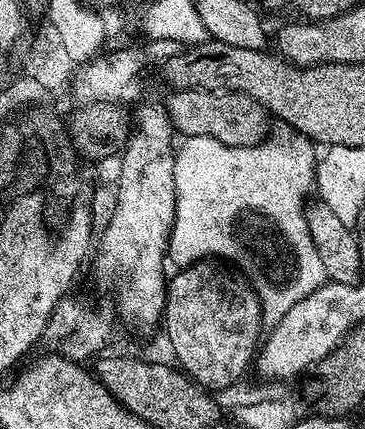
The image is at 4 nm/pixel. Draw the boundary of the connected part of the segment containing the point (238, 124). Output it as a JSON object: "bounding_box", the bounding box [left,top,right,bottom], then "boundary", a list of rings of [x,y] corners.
{"bounding_box":[165,89,269,147],"boundary":[[[180,89],[170,94],[171,98],[166,98],[165,104],[167,106],[167,114],[171,117],[171,124],[175,126],[176,134],[182,135],[184,138],[188,137],[212,137],[217,139],[221,143],[226,145],[232,145],[233,147],[245,147],[246,145],[260,145],[262,141],[266,141],[269,136],[269,130],[267,130],[267,120],[269,120],[269,114],[262,105],[259,105],[253,99],[249,99],[244,93],[210,93],[207,89]]]}

